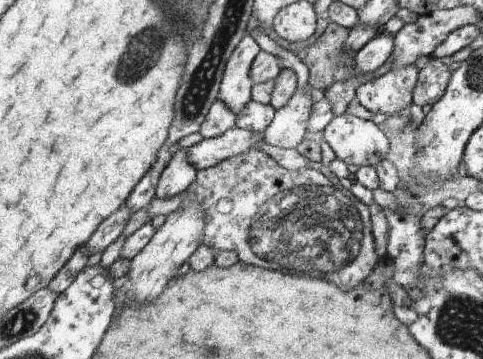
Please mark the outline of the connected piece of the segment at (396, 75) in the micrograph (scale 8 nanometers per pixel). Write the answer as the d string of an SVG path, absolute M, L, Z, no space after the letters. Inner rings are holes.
M414 64L396 68L363 83L356 95L374 114L396 114L413 101L414 85L419 77Z

